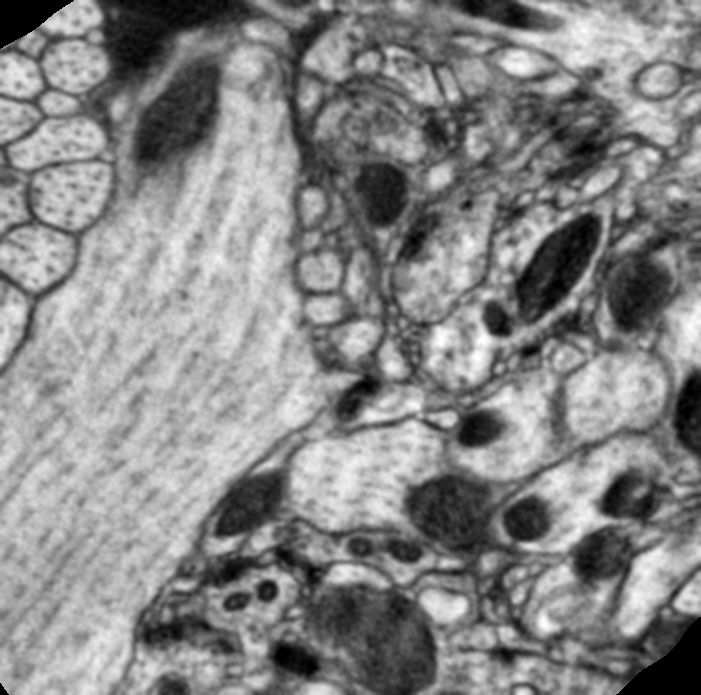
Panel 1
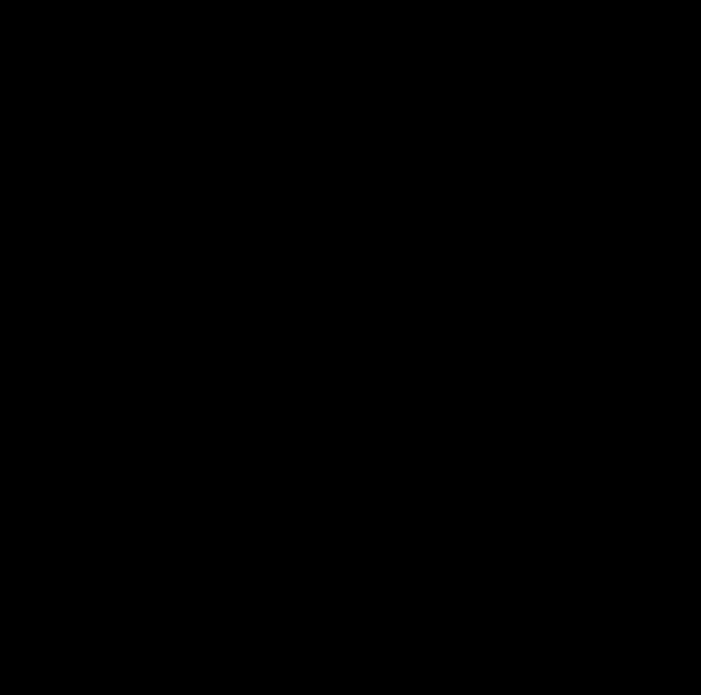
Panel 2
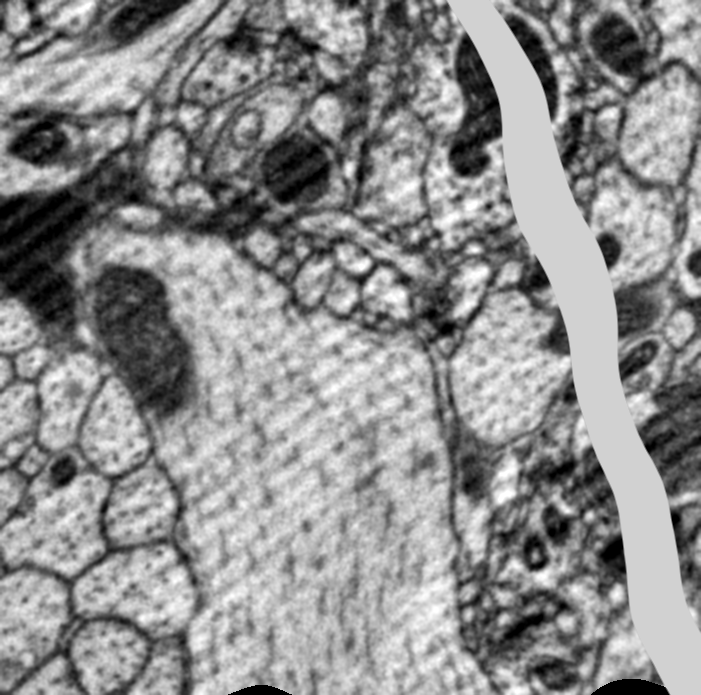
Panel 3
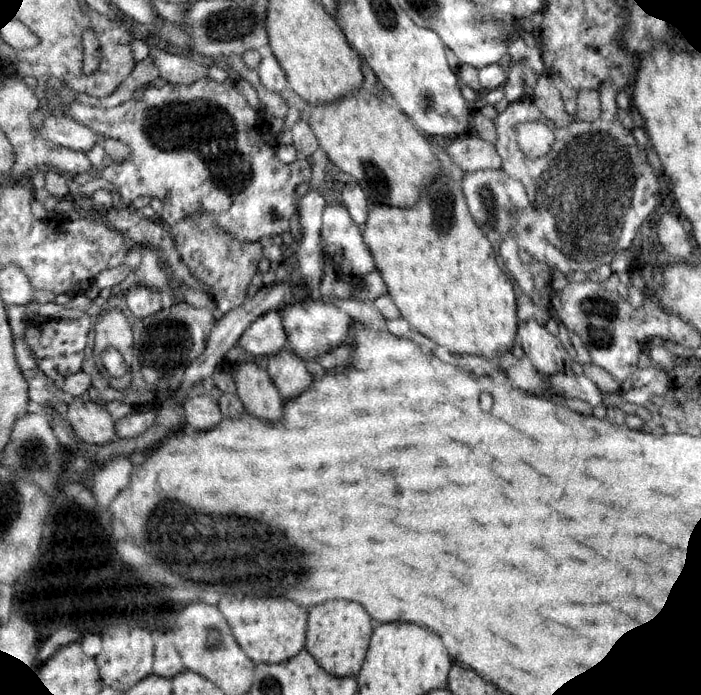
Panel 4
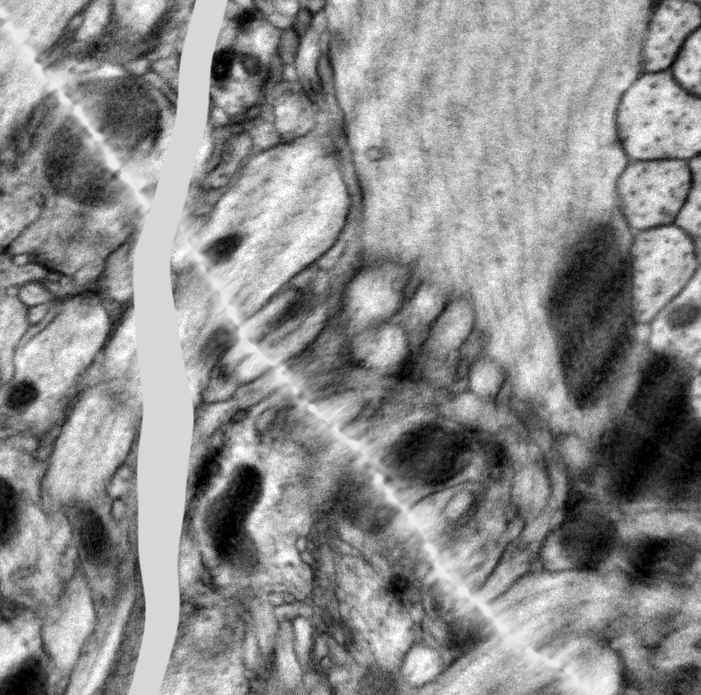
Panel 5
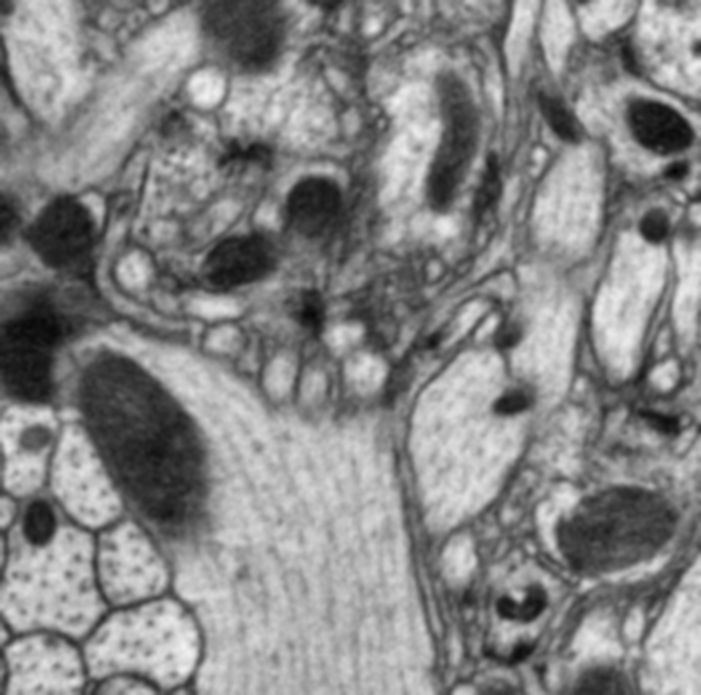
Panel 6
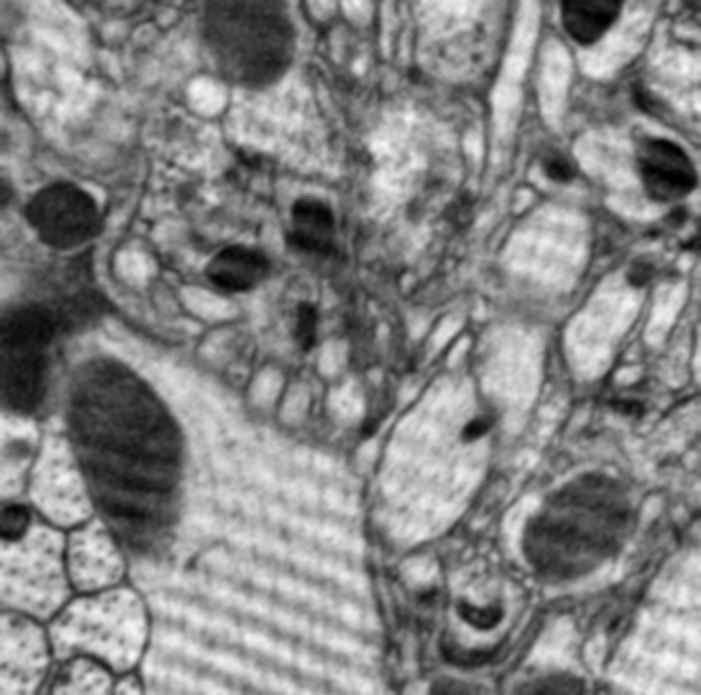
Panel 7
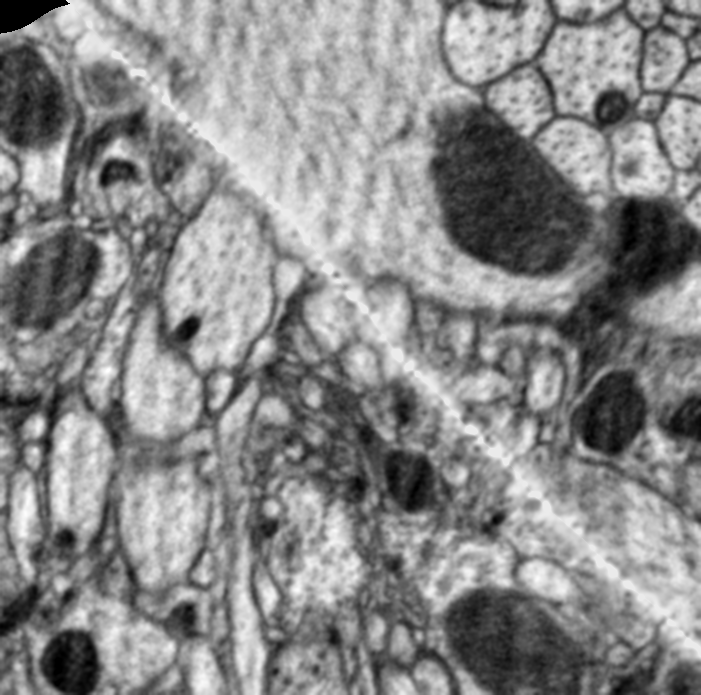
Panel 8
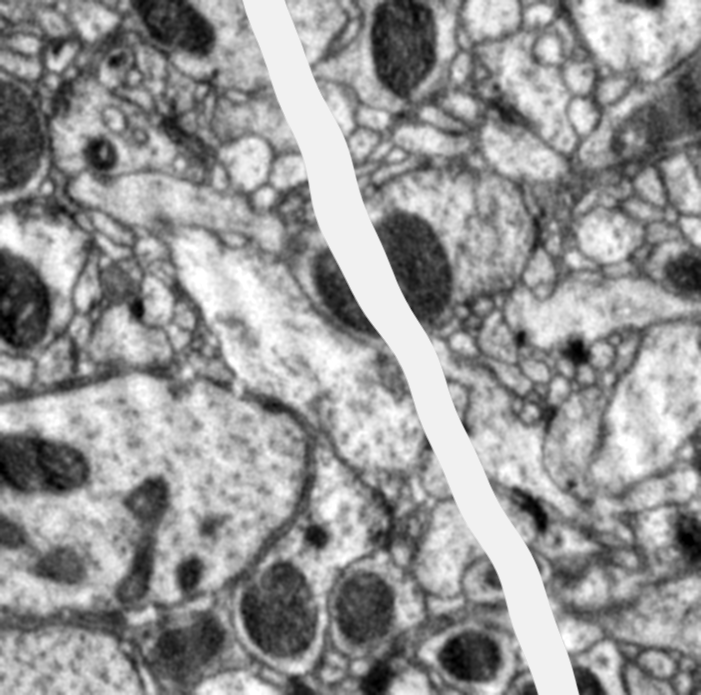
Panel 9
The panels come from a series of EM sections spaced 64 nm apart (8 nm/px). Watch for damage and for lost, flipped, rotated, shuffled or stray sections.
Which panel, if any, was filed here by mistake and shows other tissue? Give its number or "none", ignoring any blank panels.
9

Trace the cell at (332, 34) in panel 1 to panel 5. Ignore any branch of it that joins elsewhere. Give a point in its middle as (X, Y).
(528, 486)

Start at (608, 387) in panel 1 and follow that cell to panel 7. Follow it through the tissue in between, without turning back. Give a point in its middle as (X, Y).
(544, 265)

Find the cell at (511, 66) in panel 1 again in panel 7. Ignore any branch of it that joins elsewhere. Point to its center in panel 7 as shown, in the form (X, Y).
(209, 97)

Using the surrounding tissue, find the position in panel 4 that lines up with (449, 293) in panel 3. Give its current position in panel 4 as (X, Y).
(340, 263)

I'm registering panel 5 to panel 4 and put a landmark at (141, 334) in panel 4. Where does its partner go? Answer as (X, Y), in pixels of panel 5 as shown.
(416, 490)

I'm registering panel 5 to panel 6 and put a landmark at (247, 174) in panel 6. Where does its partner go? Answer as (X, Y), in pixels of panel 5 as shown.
(413, 562)

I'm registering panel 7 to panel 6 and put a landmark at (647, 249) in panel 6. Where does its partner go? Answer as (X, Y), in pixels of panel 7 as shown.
(628, 289)

